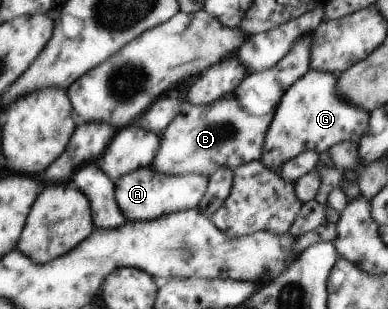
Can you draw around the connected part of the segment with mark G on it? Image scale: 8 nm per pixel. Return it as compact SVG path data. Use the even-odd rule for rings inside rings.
M309 69L298 82L294 82L294 86L290 86L290 94L282 98L278 118L270 122L270 134L266 134L266 146L262 148L259 160L279 173L284 162L303 151L320 154L339 143L358 142L368 132L368 122L369 114L338 96L337 78Z

